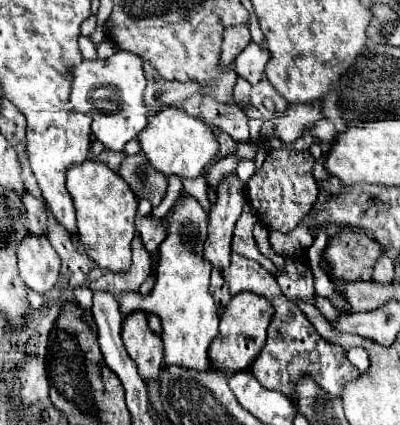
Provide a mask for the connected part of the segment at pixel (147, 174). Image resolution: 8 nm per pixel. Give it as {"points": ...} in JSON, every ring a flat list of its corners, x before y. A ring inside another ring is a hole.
{"points":[[142,153,128,155,122,161,120,177,130,185,138,199,148,199,152,207,158,207,166,195,166,177,162,177,162,173,158,173]]}

